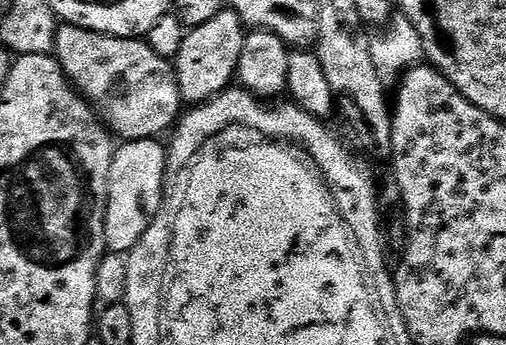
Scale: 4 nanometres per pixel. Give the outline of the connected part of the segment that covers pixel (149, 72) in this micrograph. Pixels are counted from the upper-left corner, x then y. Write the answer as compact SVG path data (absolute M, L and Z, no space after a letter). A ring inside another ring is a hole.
M60 25L54 57L72 86L95 108L113 136L121 140L155 139L163 131L171 132L181 118L182 100L173 64L158 57L144 39L119 39Z

